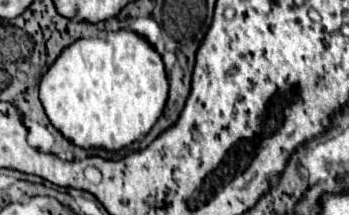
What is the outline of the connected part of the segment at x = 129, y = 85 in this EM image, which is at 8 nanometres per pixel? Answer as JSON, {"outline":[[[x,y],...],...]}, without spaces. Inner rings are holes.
{"outline":[[[120,29],[112,31],[104,37],[88,37],[78,39],[50,65],[46,75],[40,81],[40,101],[46,109],[50,123],[72,143],[78,147],[102,147],[108,151],[122,149],[132,141],[142,139],[156,119],[160,117],[164,103],[168,99],[168,75],[164,69],[164,61],[158,51],[144,39],[142,35]]]}

